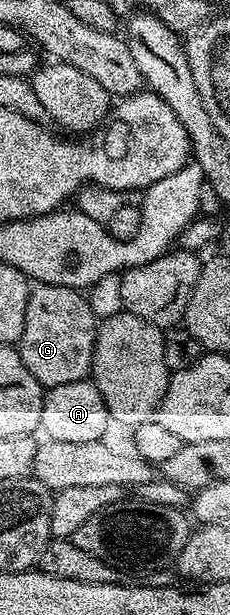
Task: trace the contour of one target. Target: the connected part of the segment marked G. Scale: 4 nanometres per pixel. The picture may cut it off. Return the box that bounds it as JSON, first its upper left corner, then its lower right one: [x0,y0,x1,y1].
[17,283,97,389]

